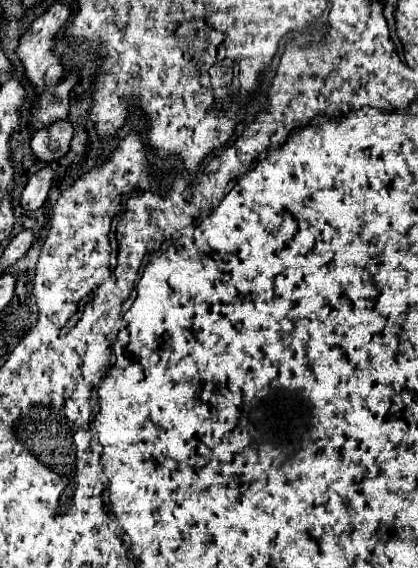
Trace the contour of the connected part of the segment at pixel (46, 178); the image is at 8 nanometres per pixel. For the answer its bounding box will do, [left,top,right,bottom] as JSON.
[20,167,56,211]

